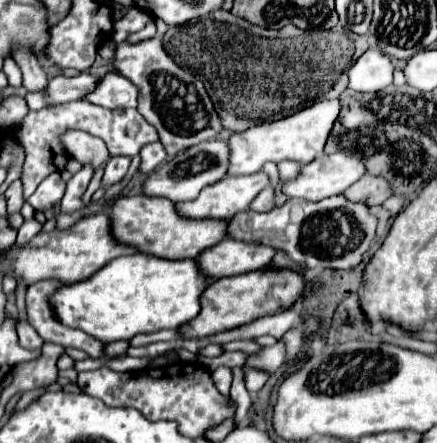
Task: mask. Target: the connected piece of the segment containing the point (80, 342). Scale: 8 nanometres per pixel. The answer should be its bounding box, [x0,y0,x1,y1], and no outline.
[26,280,104,358]

